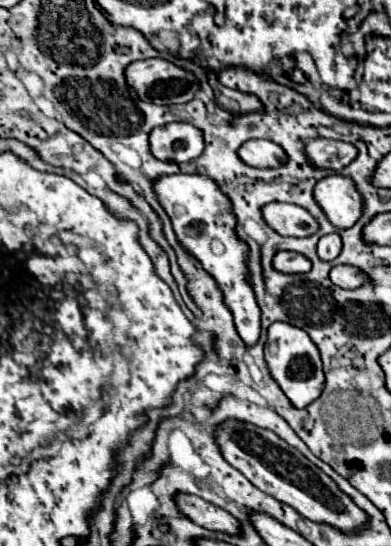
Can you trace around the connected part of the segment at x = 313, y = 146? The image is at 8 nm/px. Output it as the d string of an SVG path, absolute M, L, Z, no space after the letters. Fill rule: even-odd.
M319 137L305 143L305 157L315 169L339 171L357 157L357 149L345 141Z

